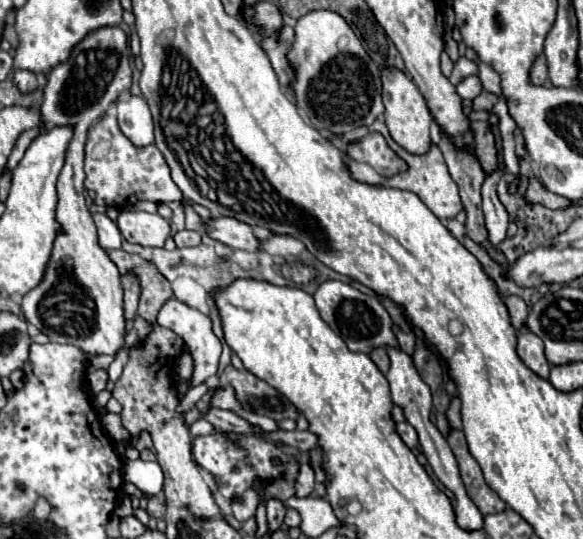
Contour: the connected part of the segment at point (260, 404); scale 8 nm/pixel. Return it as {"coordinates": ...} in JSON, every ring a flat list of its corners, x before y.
{"coordinates":[[229,365,221,373,221,387,227,387,227,383,233,387,237,401,241,407,249,413,259,413,275,419,277,423,283,419,297,419,297,409,289,403,289,399,281,393,277,393,271,385,249,373,247,369,235,369]]}

